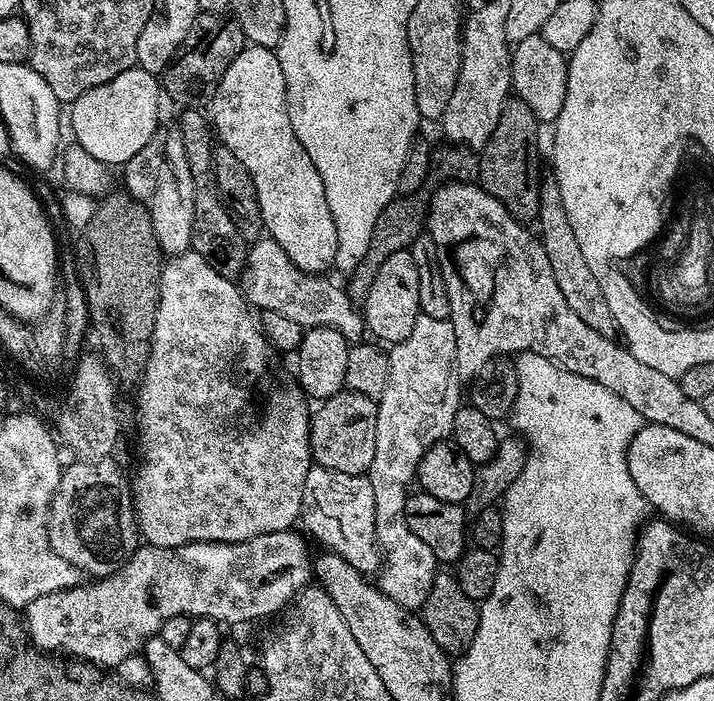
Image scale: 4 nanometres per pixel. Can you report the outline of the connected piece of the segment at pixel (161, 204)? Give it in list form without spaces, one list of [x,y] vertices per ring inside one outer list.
[[[172,130],[172,133],[169,131],[164,137],[164,169],[160,175],[160,184],[146,204],[154,226],[154,238],[165,257],[181,256],[192,247],[195,193],[190,162],[186,158],[186,146],[182,146],[182,134],[178,130]]]

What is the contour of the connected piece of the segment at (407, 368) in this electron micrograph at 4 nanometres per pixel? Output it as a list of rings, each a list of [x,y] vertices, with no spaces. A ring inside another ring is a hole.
[[[420,315],[410,330],[410,338],[391,345],[388,352],[390,378],[378,401],[378,430],[374,442],[374,462],[366,475],[374,486],[374,526],[382,563],[378,587],[403,608],[423,609],[438,571],[430,546],[406,526],[404,507],[416,480],[416,471],[430,446],[451,437],[454,414],[462,406],[462,377],[456,366],[456,339],[451,319]]]

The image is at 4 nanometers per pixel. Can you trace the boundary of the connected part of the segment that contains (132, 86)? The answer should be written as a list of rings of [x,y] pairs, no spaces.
[[[139,66],[122,70],[118,78],[110,78],[94,90],[86,90],[77,100],[71,101],[72,136],[75,143],[86,154],[98,162],[109,166],[122,166],[158,130],[160,120],[160,100],[162,101],[162,84],[153,73],[142,70]]]

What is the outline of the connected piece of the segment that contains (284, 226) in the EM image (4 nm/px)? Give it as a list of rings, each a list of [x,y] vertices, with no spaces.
[[[257,44],[245,46],[238,58],[230,62],[226,74],[222,74],[216,97],[212,99],[210,120],[219,143],[225,144],[234,154],[234,158],[238,158],[242,166],[246,166],[250,178],[254,178],[258,206],[264,212],[267,235],[286,252],[296,268],[301,268],[303,272],[327,273],[328,264],[330,268],[336,262],[338,230],[334,230],[334,214],[330,214],[330,202],[326,202],[326,186],[318,170],[314,170],[310,154],[306,154],[302,142],[298,142],[298,134],[294,134],[294,126],[288,113],[286,82],[280,59],[273,49]]]

